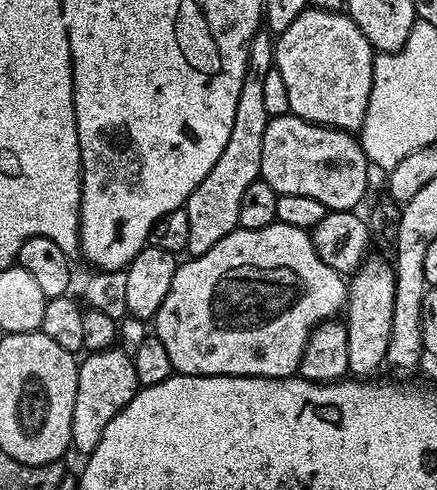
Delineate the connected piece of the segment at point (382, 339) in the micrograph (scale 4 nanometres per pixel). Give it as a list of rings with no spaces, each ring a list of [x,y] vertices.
[[[375,254],[368,255],[363,261],[362,266],[357,271],[350,273],[349,283],[347,285],[347,302],[345,305],[345,323],[347,325],[347,337],[349,338],[349,373],[355,378],[371,378],[376,374],[375,371],[380,367],[384,367],[387,359],[387,351],[389,350],[389,330],[393,330],[393,294],[395,293],[395,265],[390,259],[382,260]]]

